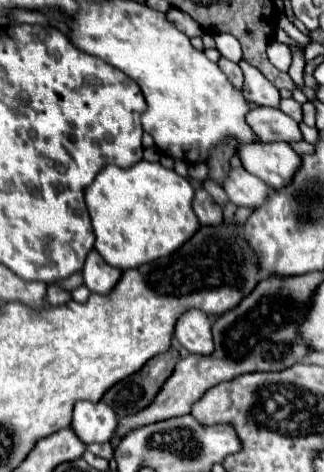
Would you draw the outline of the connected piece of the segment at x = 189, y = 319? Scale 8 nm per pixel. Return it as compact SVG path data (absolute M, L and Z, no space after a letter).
M188 310L182 314L182 318L176 324L178 342L190 352L190 354L210 354L214 352L212 332L210 332L210 320L200 310Z

